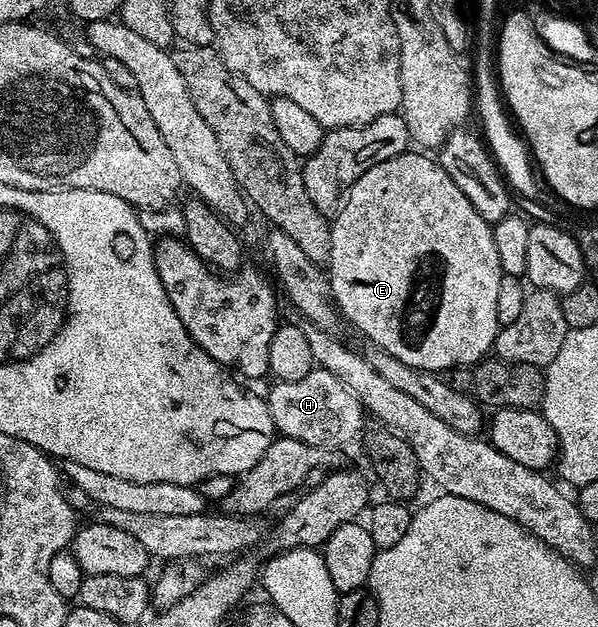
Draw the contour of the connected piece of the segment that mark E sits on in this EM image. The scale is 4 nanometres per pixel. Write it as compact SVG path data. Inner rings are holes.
M406 150L371 166L357 181L349 187L349 194L332 221L331 227L331 258L327 265L329 285L333 291L333 299L339 309L340 315L345 316L366 336L370 345L383 349L387 354L399 358L412 368L424 372L443 374L448 368L473 366L490 355L493 343L497 340L499 325L495 314L495 301L499 295L499 282L503 275L499 266L499 254L495 251L495 238L493 229L471 206L471 202L455 186L455 182L447 174L447 170L432 155L421 150Z

